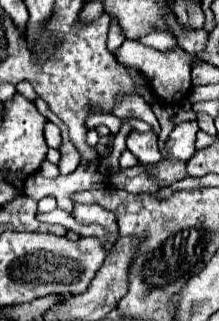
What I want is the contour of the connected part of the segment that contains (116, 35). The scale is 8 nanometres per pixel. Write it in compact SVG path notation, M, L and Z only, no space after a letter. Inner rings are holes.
M110 24L110 34L108 34L108 50L114 54L120 44L122 44L122 32L118 32L118 28L114 28L114 24Z

